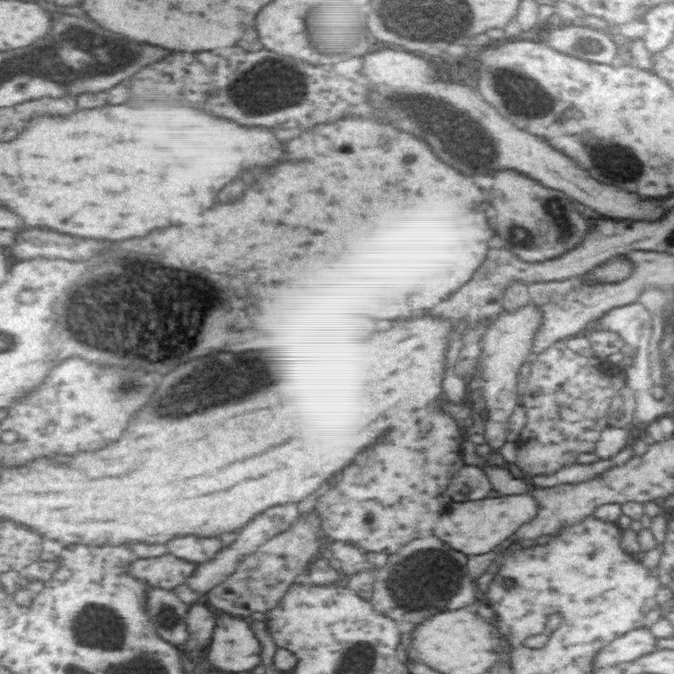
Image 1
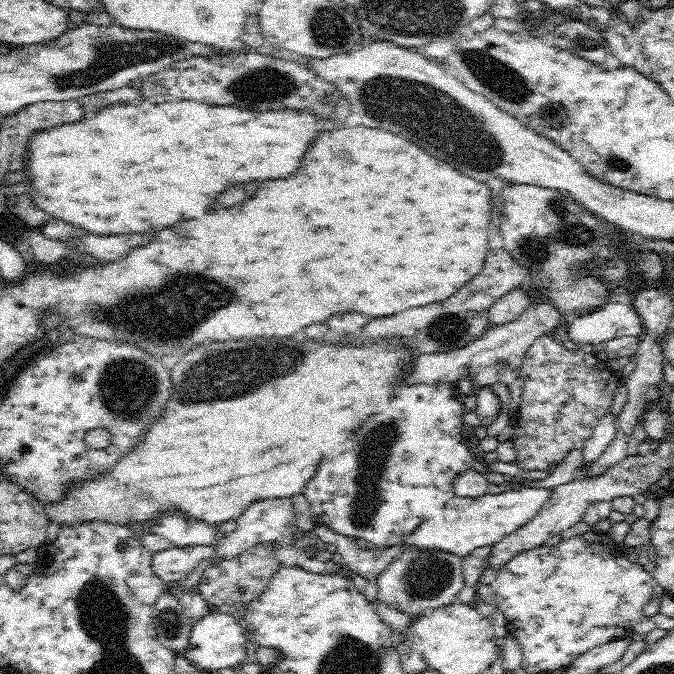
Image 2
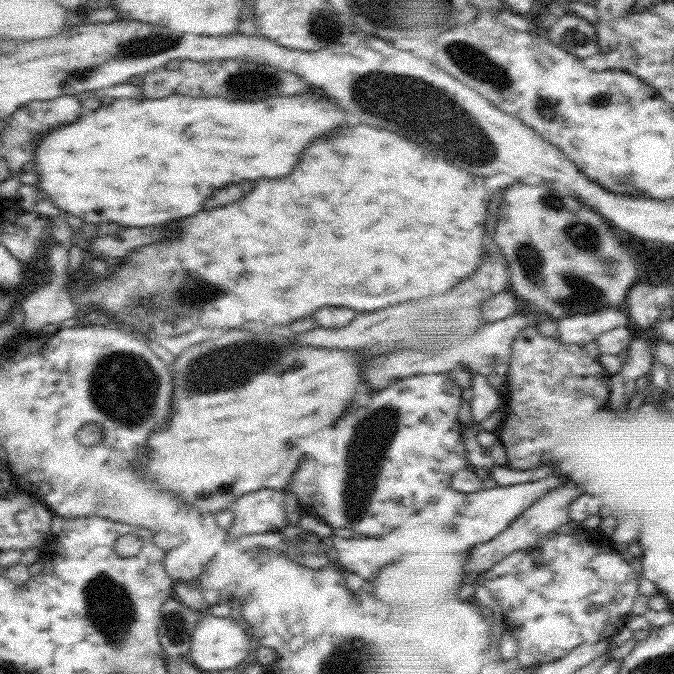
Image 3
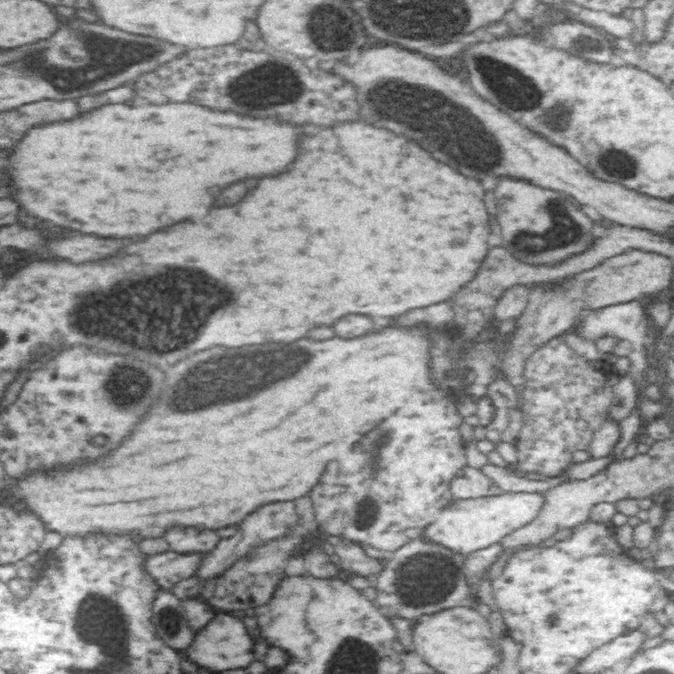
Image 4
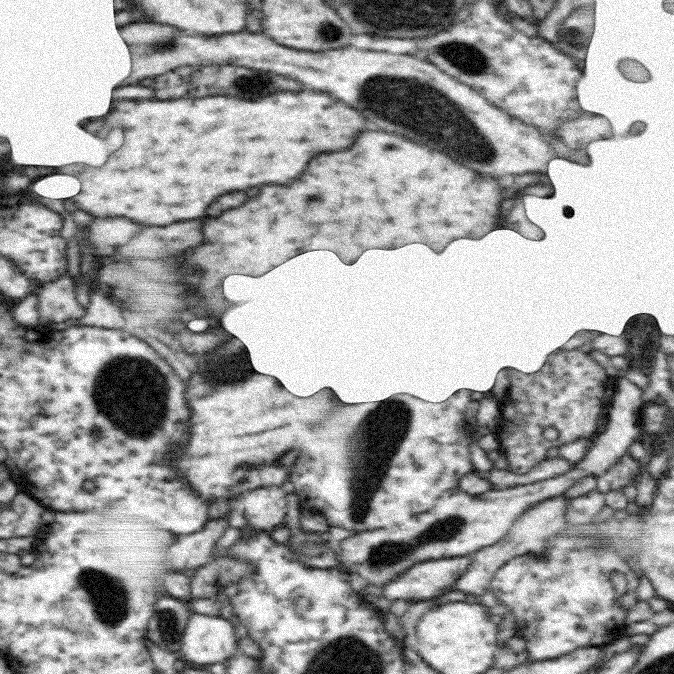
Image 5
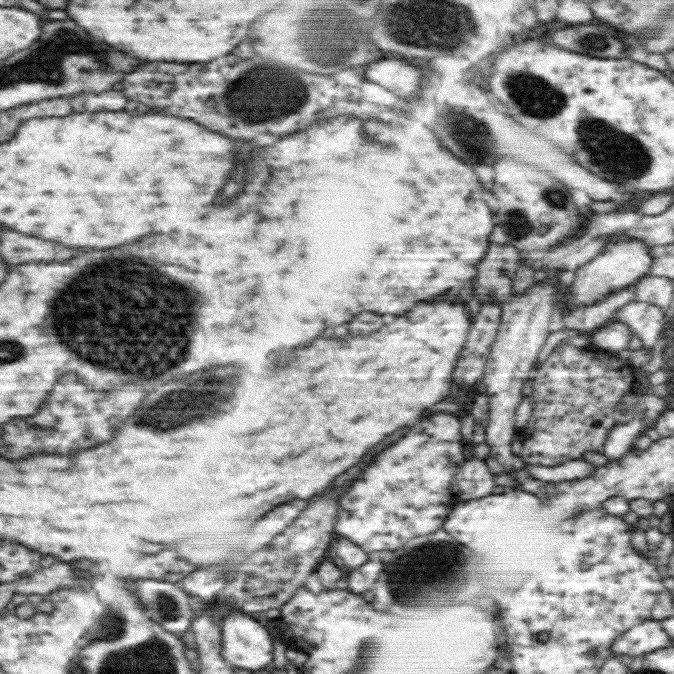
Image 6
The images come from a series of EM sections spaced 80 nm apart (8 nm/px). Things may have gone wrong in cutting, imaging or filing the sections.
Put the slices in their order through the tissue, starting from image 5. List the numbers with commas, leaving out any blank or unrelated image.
5, 3, 2, 4, 1, 6

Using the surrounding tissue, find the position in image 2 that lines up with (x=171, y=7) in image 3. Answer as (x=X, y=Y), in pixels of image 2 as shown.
(x=177, y=10)

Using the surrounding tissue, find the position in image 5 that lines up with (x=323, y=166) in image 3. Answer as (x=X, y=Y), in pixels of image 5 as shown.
(x=329, y=169)

